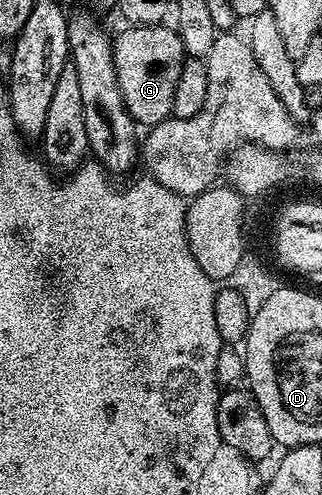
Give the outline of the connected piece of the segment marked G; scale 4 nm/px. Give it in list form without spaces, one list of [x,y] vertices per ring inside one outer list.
[[[127,25],[113,39],[117,84],[128,112],[140,128],[150,129],[172,118],[173,93],[185,58],[178,30],[171,25]]]

